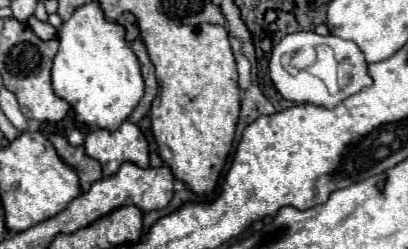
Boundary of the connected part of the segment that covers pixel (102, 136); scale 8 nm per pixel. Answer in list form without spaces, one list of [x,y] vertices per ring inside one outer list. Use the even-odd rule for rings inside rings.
[[[128,120],[114,132],[102,128],[90,132],[84,148],[90,158],[96,158],[102,164],[106,176],[116,174],[122,162],[134,162],[142,168],[149,166],[148,142],[142,130]]]

